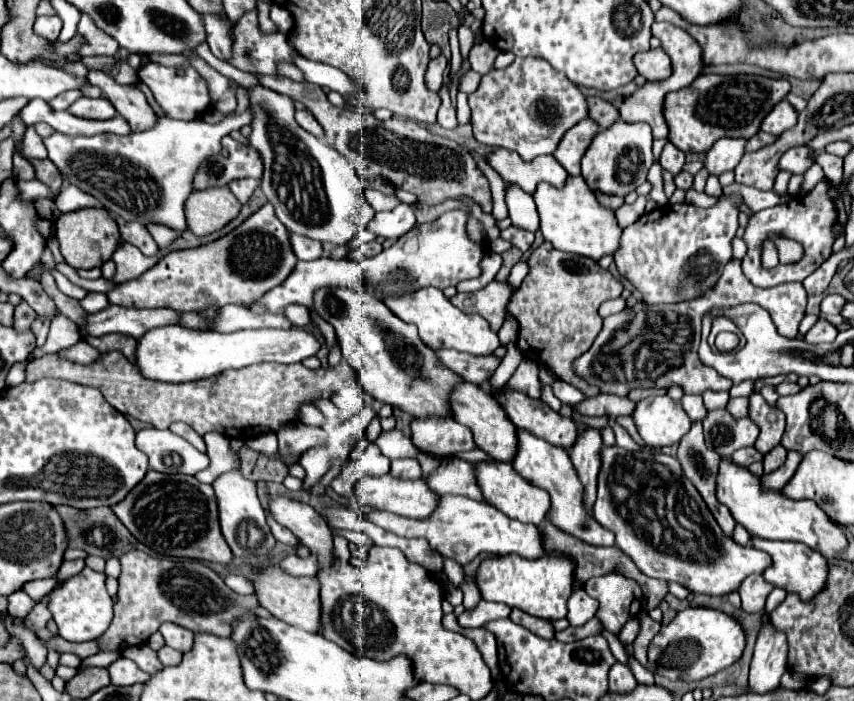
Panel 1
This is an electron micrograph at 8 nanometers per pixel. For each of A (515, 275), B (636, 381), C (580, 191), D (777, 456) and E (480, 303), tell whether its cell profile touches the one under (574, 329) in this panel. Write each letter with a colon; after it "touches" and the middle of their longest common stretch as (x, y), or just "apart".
A: touches (524, 276)
B: touches (580, 356)
C: touches (570, 252)
D: apart
E: touches (508, 301)

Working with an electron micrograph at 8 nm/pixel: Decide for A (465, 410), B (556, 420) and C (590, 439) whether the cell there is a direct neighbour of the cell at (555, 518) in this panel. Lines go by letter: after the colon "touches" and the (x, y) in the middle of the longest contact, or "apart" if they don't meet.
A: touches (517, 445)
B: touches (543, 438)
C: touches (580, 481)

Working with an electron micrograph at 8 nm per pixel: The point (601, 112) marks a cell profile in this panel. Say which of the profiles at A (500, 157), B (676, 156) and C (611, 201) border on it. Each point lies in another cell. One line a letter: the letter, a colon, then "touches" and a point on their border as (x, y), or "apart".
A: apart
B: apart
C: apart

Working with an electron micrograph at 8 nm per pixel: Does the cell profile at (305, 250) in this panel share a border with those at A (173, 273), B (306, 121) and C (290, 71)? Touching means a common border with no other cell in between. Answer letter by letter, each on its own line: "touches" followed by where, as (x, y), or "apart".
A: touches (292, 247)
B: apart
C: apart

